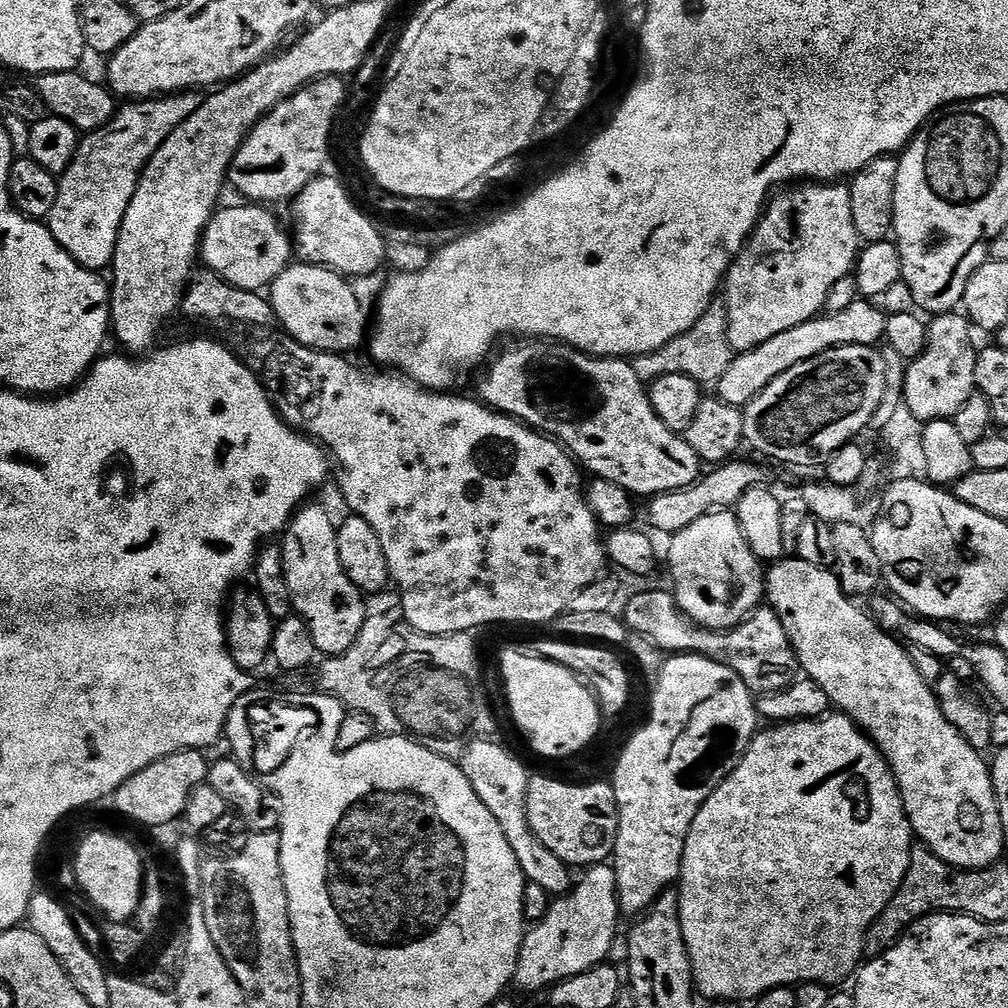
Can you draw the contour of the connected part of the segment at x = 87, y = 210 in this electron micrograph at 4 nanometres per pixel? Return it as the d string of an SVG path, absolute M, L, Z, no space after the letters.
M187 89L166 97L134 100L121 105L104 128L81 139L74 162L59 177L56 202L46 223L55 240L84 268L100 272L111 265L122 218L144 165L205 99L199 89Z

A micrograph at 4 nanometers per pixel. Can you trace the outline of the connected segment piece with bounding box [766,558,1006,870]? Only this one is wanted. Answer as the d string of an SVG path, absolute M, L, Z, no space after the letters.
M785 558L775 561L766 572L766 600L770 607L778 614L778 618L790 638L792 649L800 663L800 672L807 679L818 682L818 686L822 686L822 690L826 690L826 698L829 705L833 709L839 710L843 715L851 718L859 726L860 731L875 742L876 749L886 758L886 762L891 766L892 772L896 776L896 785L900 791L904 809L908 815L909 822L912 824L912 831L918 837L919 843L923 847L929 848L938 859L944 860L956 870L989 868L990 865L997 863L1003 857L1000 855L1004 852L1006 834L1002 830L1000 807L996 801L996 791L992 785L992 770L989 761L987 759L984 761L980 757L983 756L981 749L970 746L970 742L966 742L966 738L962 738L962 734L958 734L958 730L946 720L946 714L942 714L942 710L938 706L938 698L936 697L933 685L930 683L930 680L927 680L920 673L919 666L912 661L911 654L913 655L913 653L897 637L893 636L891 632L885 632L865 609L863 612L856 605L859 603L842 590L840 579L837 578L832 568L810 566L810 562L802 562L799 558Z

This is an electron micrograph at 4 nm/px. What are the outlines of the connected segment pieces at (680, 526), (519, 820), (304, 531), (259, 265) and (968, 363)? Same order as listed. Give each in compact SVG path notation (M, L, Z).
M733 458L727 464L705 471L700 479L690 486L651 497L647 501L649 522L660 532L675 534L686 530L686 526L694 526L694 522L698 522L698 518L706 514L717 510L735 509L746 490L761 487L765 483L764 472L758 465L740 459Z
M477 738L464 749L458 763L470 786L474 786L474 794L482 798L482 806L494 814L494 822L502 826L502 834L506 834L506 842L510 842L510 850L514 850L514 858L518 858L518 866L522 866L522 874L527 883L542 886L552 898L565 896L573 886L574 872L569 864L562 862L554 850L546 850L542 842L530 830L530 822L526 814L526 794L530 772L512 752L507 752L492 738Z
M311 504L301 507L282 533L286 582L290 586L295 615L309 628L317 653L325 657L341 656L354 646L370 612L364 609L365 593L354 586L346 570L342 570L336 541L337 525L334 520L332 524L331 514L322 505Z
M240 202L237 208L221 207L212 215L212 220L206 226L204 237L200 243L199 259L204 260L203 267L220 276L230 286L238 286L238 290L250 290L263 293L276 279L282 270L294 260L294 241L289 229L280 225L280 220L272 212L267 212L267 207L257 206L252 202Z
M955 311L935 317L928 324L926 350L904 369L904 403L923 422L950 420L970 398L976 387L976 358L978 347L972 341L973 325L967 315Z

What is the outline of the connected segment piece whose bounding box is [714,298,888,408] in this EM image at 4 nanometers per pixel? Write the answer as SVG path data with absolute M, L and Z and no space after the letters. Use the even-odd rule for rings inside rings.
M858 298L846 310L821 314L814 320L802 322L802 326L794 326L794 330L785 330L782 334L774 334L770 342L762 342L762 346L754 346L754 350L741 352L730 362L726 374L715 381L715 395L733 404L735 408L744 408L774 378L778 378L786 370L798 366L798 362L806 362L818 354L838 346L866 346L879 345L884 340L884 331L888 316L879 303L868 298Z

